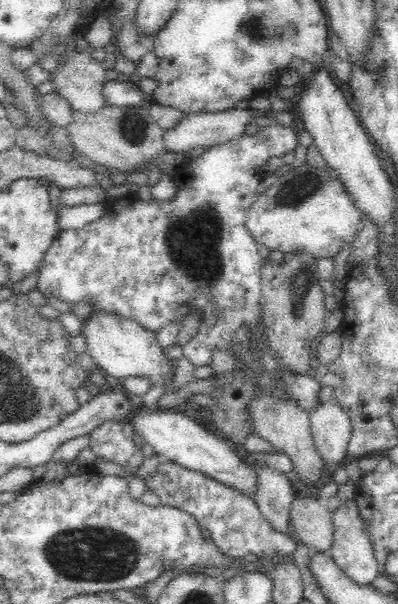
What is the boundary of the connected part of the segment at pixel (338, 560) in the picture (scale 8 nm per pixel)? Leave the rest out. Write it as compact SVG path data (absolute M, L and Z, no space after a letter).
M355 496L353 500L347 500L331 513L331 521L333 521L333 544L328 554L348 578L355 583L371 585L371 582L380 576L379 564L374 558L373 547L366 534L366 521L361 515Z

